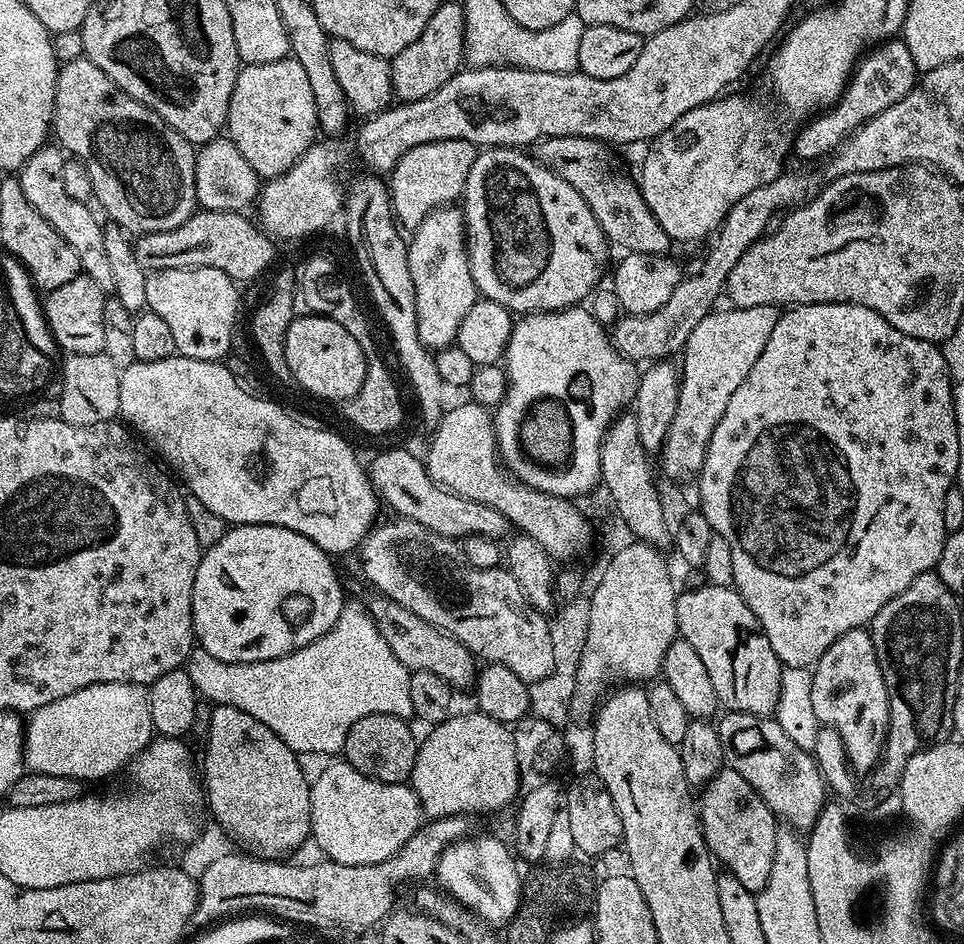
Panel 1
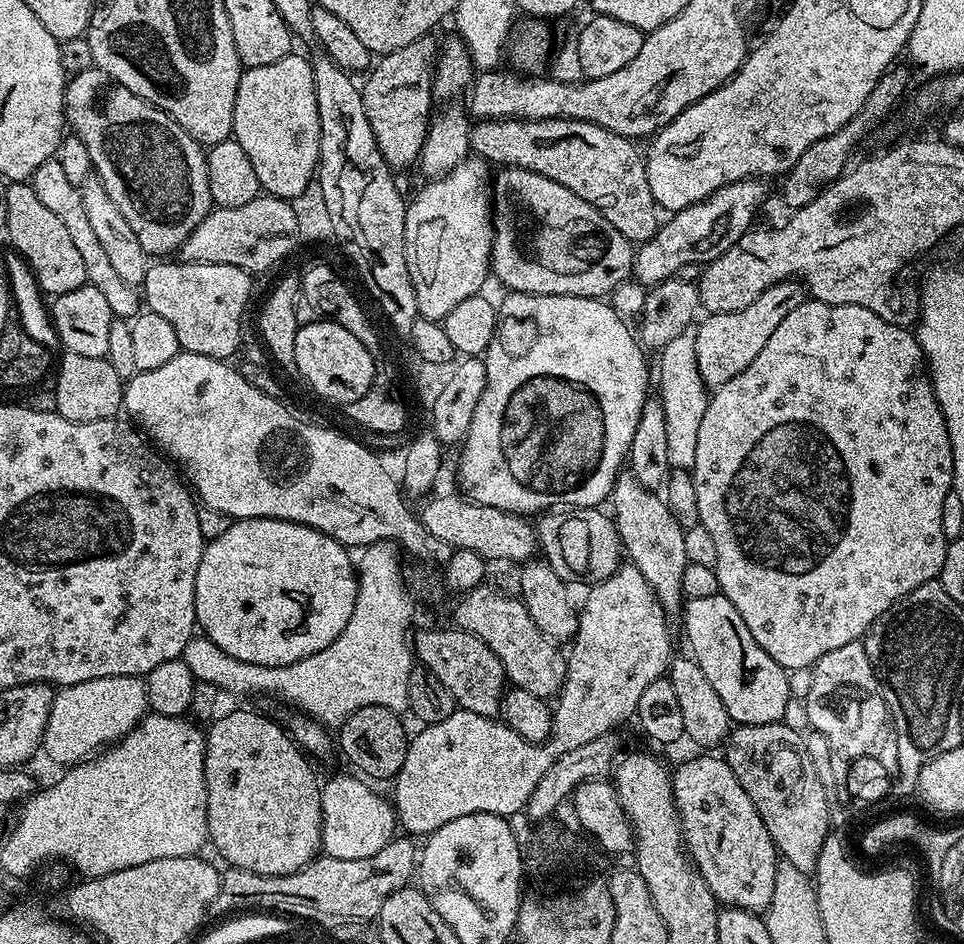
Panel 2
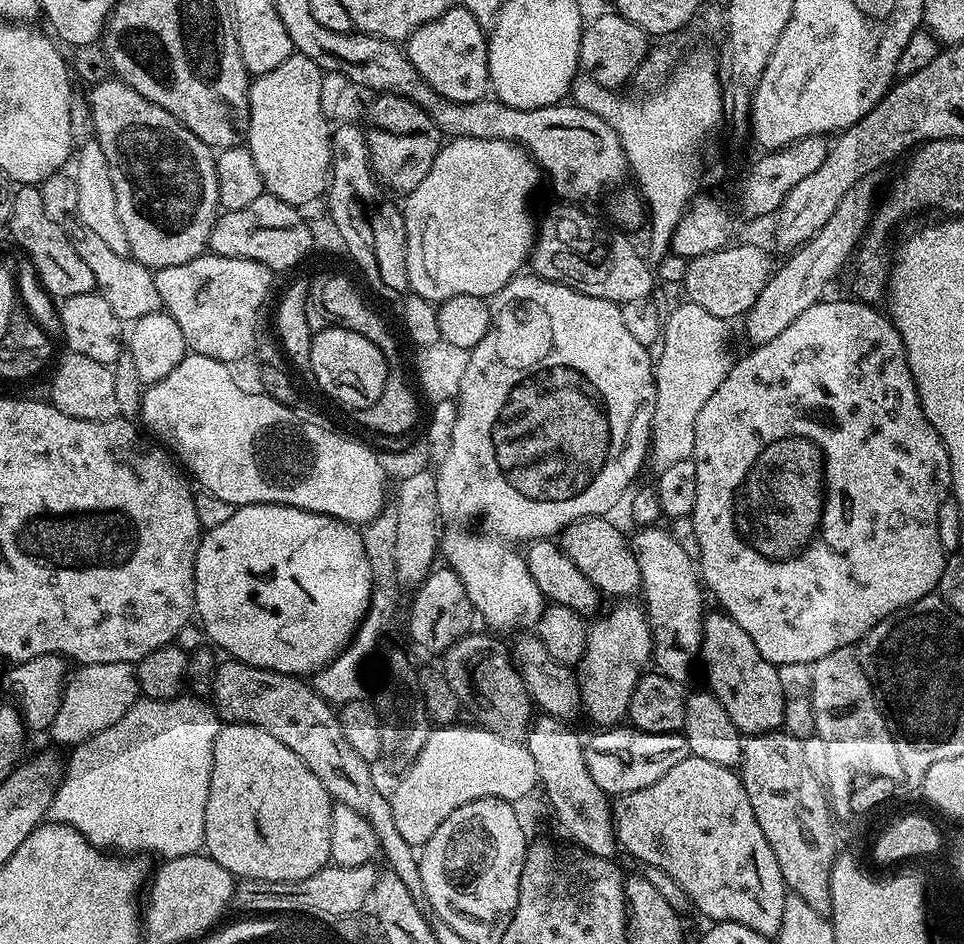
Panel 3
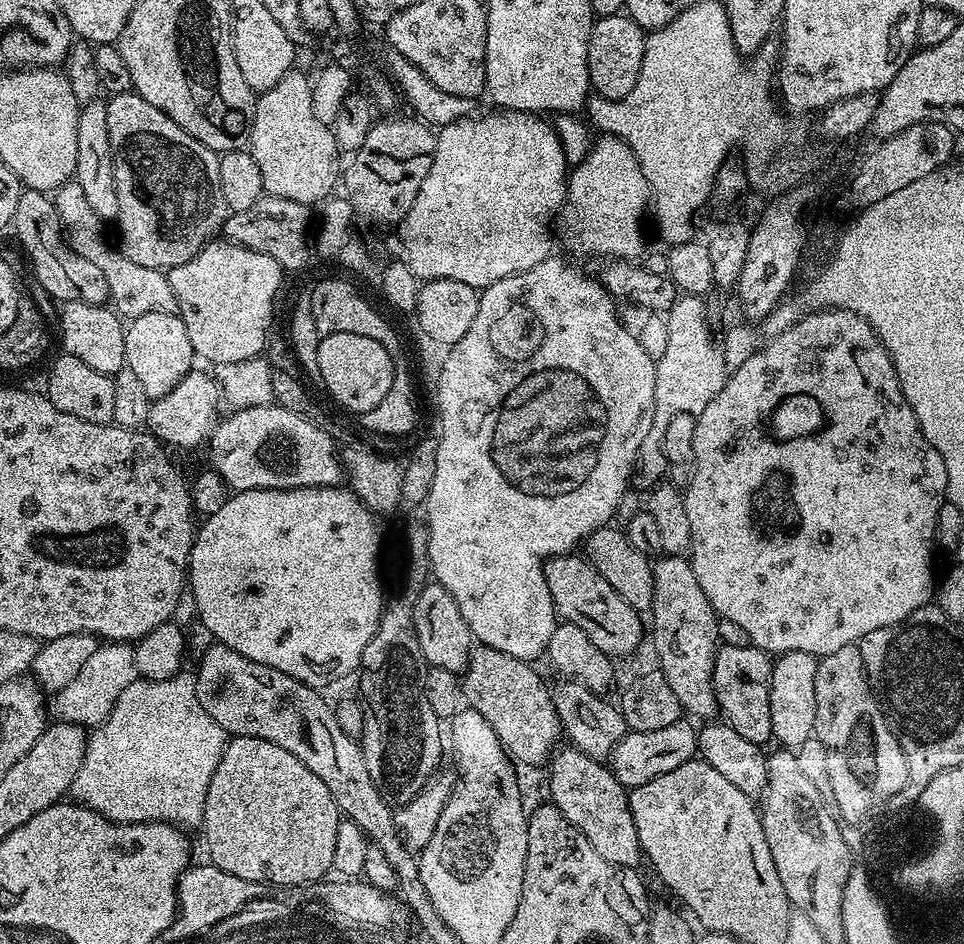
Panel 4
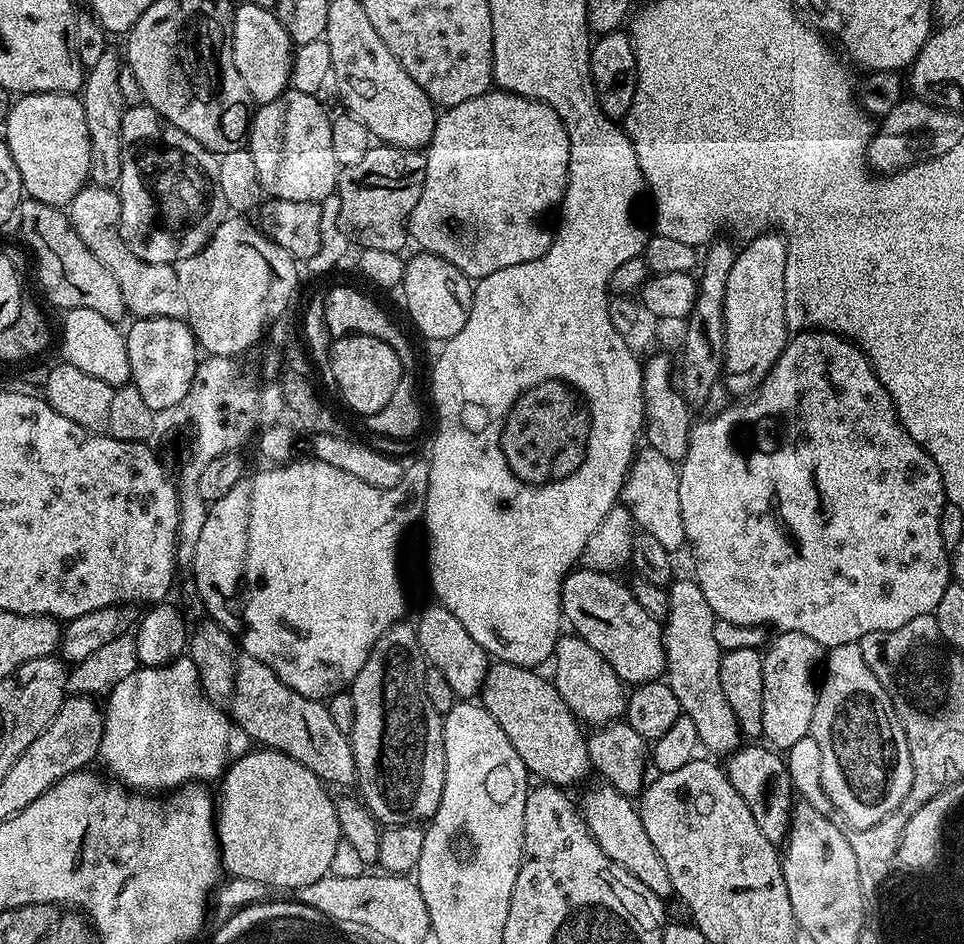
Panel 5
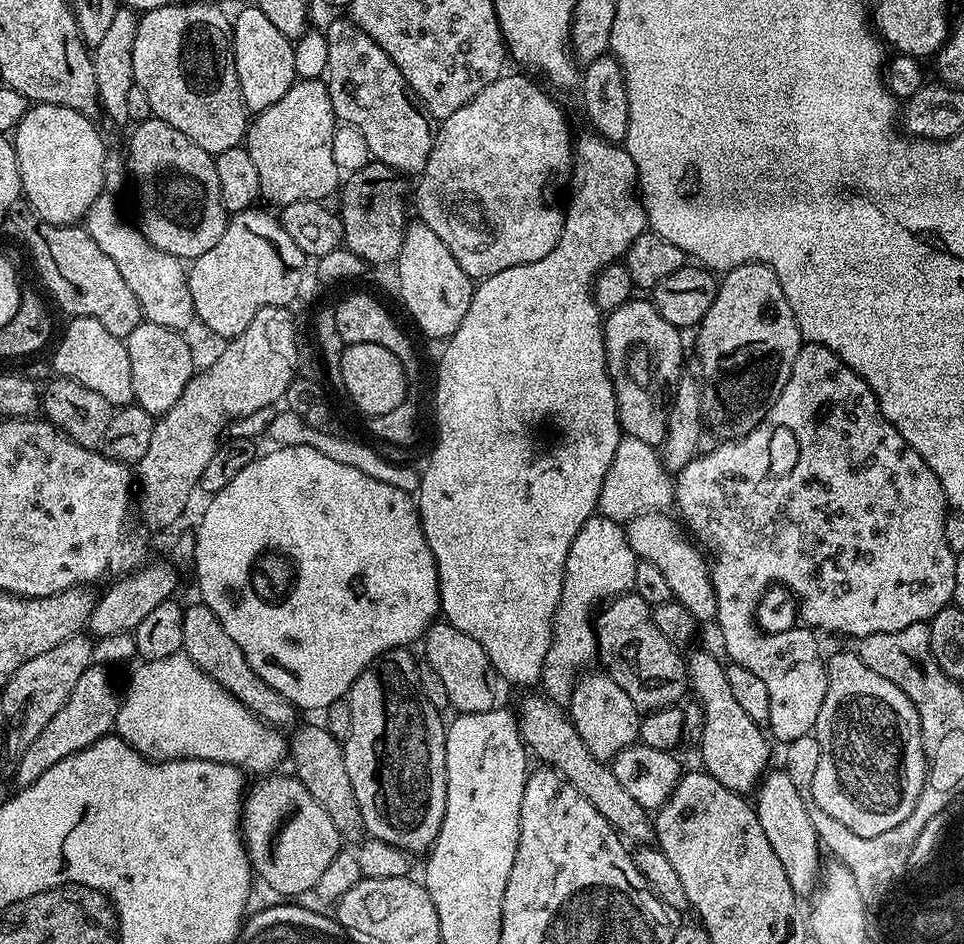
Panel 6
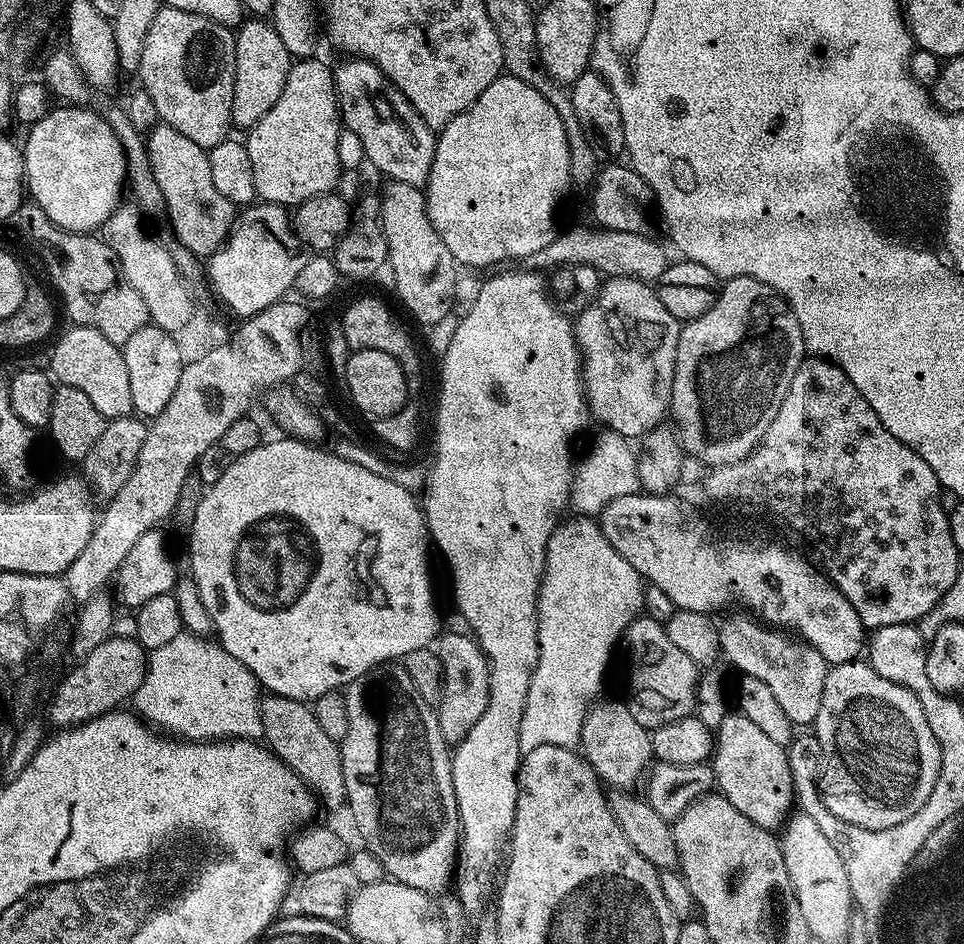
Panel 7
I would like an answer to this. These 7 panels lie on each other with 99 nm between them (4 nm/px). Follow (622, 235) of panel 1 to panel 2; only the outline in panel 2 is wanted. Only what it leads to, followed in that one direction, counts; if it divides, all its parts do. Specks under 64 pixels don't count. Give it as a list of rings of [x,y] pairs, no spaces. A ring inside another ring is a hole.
[[[554,118],[553,120],[481,120],[477,119],[470,128],[472,138],[471,151],[479,159],[492,166],[509,168],[525,168],[534,174],[542,174],[558,186],[566,186],[582,198],[582,202],[590,202],[622,234],[639,246],[649,240],[660,227],[661,217],[656,217],[658,205],[654,194],[650,194],[650,182],[646,178],[645,157],[635,148],[633,141],[627,136],[615,136],[610,130],[585,120],[570,118]]]

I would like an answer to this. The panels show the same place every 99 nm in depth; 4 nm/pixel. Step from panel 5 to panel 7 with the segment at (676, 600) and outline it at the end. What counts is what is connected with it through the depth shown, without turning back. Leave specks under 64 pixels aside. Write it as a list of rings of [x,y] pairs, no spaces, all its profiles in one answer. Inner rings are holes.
[[[728,714],[715,729],[710,767],[719,795],[727,798],[730,806],[742,810],[742,814],[746,814],[746,818],[750,818],[750,822],[759,828],[779,829],[793,811],[788,749],[758,730],[750,718]]]

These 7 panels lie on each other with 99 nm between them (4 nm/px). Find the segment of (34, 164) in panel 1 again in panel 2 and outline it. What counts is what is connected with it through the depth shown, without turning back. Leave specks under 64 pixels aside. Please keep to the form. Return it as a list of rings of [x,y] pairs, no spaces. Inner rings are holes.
[[[53,158],[42,162],[38,170],[30,178],[30,183],[34,194],[53,214],[58,214],[62,218],[62,223],[70,233],[71,240],[74,241],[74,247],[78,249],[78,255],[82,258],[82,263],[86,266],[88,283],[93,284],[98,291],[106,297],[106,303],[110,305],[113,317],[131,318],[141,311],[142,296],[135,287],[128,285],[118,276],[117,271],[110,266],[110,261],[102,250],[101,243],[98,242],[97,235],[90,227],[89,219],[86,218],[85,207],[82,204],[82,194],[77,184],[69,182],[64,168]]]

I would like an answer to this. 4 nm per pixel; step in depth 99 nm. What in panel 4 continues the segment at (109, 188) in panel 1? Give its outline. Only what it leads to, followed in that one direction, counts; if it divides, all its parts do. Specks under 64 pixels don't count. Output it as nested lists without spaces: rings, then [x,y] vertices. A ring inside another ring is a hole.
[[[135,91],[112,96],[107,101],[107,106],[106,121],[110,146],[113,150],[114,186],[117,190],[117,214],[114,217],[114,224],[120,227],[118,247],[126,258],[130,258],[130,262],[138,262],[138,266],[161,270],[182,266],[182,262],[190,262],[190,258],[197,256],[206,247],[209,240],[223,229],[224,221],[230,215],[226,202],[222,198],[222,182],[218,182],[219,155],[210,151],[206,146],[202,146],[202,142],[190,138],[190,134],[186,134],[186,130],[182,130],[182,126],[178,126],[178,122],[174,122],[166,114],[162,114],[162,110],[158,110],[158,106],[150,106],[150,102],[146,102],[146,98],[136,95]]]

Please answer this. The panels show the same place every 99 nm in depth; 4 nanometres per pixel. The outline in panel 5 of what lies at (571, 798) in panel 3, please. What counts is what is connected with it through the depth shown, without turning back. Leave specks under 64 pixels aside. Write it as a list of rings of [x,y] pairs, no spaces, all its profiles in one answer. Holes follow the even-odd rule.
[[[600,782],[597,785],[597,788],[590,789],[578,800],[580,817],[586,822],[594,842],[602,846],[602,854],[606,854],[606,858],[630,870],[630,874],[634,874],[634,878],[638,878],[638,882],[642,882],[642,886],[649,888],[654,895],[661,898],[671,897],[673,891],[670,874],[666,874],[666,866],[658,850],[654,850],[654,842],[650,842],[650,837],[646,834],[646,826],[642,826],[637,805],[611,784]]]

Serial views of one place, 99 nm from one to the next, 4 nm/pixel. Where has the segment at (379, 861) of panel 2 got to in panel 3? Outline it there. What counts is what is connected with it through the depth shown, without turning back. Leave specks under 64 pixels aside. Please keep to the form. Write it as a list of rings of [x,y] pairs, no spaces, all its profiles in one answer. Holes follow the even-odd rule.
[[[375,863],[363,864],[362,866],[350,866],[349,868],[338,868],[329,866],[318,870],[318,874],[310,874],[310,878],[295,880],[289,884],[282,882],[266,882],[265,880],[240,880],[232,892],[233,909],[237,908],[240,914],[269,914],[274,909],[304,909],[306,913],[315,911],[317,914],[333,912],[338,918],[355,916],[361,911],[360,907],[367,905],[370,900],[368,886],[373,885],[378,875]]]

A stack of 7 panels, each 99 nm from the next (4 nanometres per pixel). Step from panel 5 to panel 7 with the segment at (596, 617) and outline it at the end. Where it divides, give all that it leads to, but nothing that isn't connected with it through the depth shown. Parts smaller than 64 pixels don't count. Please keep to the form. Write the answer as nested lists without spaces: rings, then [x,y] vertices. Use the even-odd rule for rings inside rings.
[[[647,614],[636,617],[626,633],[628,644],[628,696],[626,703],[630,714],[643,728],[653,729],[678,722],[695,713],[696,688],[701,669],[690,662],[689,656],[678,650],[666,634],[663,624],[654,622]]]

